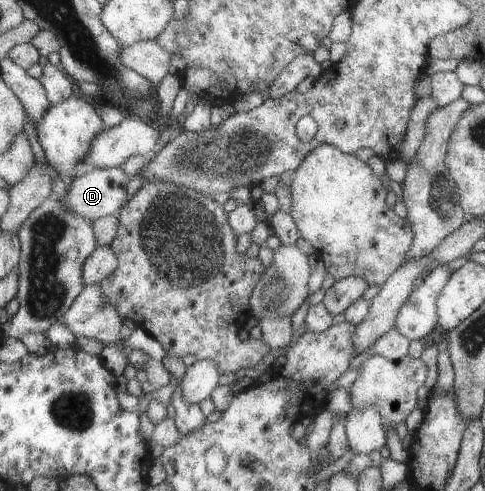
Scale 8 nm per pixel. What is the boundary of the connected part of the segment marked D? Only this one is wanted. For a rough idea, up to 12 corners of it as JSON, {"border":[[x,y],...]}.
{"border":[[117,167],[67,184],[68,211],[92,221],[119,214],[130,178]]}

